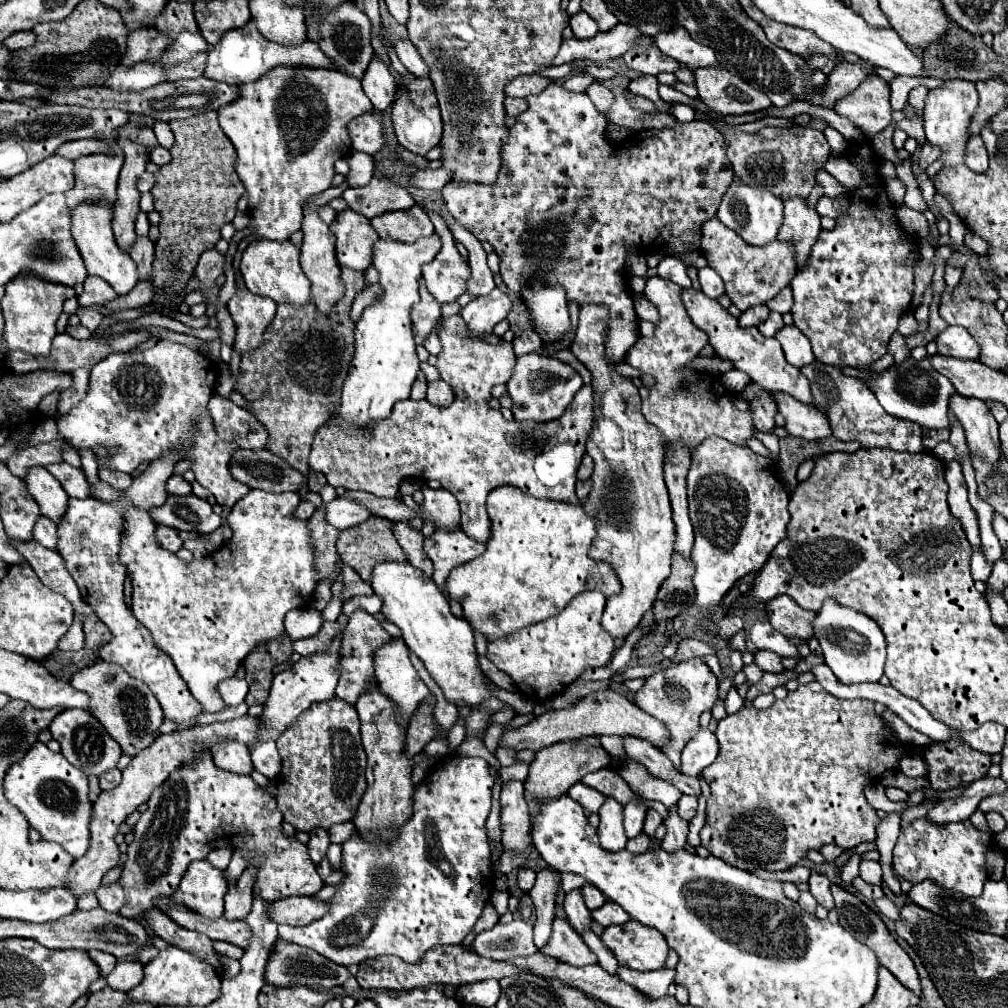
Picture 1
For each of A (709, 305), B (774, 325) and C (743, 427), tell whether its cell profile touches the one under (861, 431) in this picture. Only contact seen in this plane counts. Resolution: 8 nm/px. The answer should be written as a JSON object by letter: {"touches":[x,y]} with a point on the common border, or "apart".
{"A":{"touches":[809,385]},"B":"apart","C":"apart"}

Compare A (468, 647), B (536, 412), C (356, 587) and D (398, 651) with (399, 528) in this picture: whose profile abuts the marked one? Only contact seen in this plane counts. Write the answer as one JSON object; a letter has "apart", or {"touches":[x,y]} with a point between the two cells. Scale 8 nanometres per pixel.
{"A":{"touches":[419,568]},"B":"apart","C":"apart","D":"apart"}

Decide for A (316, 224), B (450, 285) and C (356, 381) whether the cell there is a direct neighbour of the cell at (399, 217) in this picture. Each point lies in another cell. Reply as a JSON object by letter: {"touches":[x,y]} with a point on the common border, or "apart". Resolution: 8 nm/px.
{"A":"apart","B":{"touches":[428,217]},"C":{"touches":[406,242]}}

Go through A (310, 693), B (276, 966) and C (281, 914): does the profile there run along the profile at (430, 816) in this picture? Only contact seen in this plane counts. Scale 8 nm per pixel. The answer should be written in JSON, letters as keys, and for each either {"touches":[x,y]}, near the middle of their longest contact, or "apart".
{"A":"apart","B":{"touches":[313,950]},"C":{"touches":[306,924]}}

